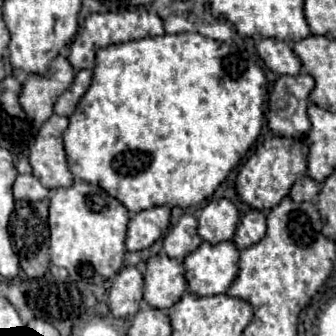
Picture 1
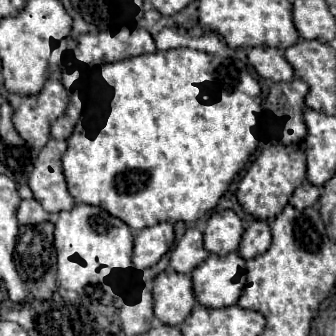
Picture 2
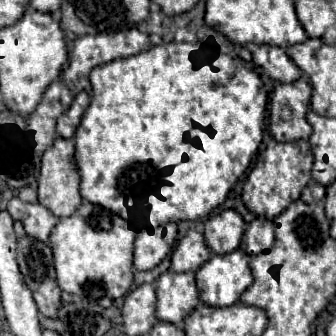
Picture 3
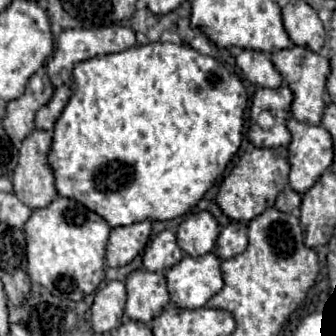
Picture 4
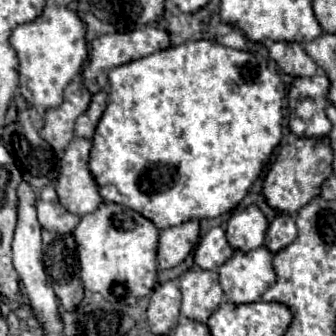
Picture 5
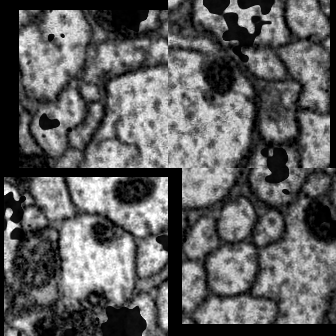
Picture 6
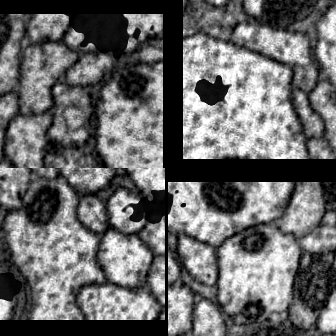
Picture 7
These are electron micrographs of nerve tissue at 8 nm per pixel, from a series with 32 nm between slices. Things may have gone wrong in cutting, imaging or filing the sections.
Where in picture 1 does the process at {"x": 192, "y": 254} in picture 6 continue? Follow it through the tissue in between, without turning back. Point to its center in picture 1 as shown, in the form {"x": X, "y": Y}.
{"x": 183, "y": 240}

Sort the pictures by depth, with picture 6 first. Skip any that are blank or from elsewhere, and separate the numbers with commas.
6, 2, 1, 7, 5, 4, 3

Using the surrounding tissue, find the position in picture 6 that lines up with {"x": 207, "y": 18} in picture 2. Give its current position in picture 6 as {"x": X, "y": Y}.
{"x": 201, "y": 17}

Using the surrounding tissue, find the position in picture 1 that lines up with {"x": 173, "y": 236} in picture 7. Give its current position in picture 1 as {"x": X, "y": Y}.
{"x": 176, "y": 209}

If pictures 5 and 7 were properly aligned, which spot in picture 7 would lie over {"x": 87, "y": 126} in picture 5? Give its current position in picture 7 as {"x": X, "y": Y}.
{"x": 310, "y": 125}

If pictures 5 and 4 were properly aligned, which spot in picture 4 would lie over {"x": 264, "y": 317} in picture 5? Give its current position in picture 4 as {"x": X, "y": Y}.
{"x": 207, "y": 323}

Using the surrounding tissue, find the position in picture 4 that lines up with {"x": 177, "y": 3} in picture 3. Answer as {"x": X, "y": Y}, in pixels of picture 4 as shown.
{"x": 164, "y": 2}

